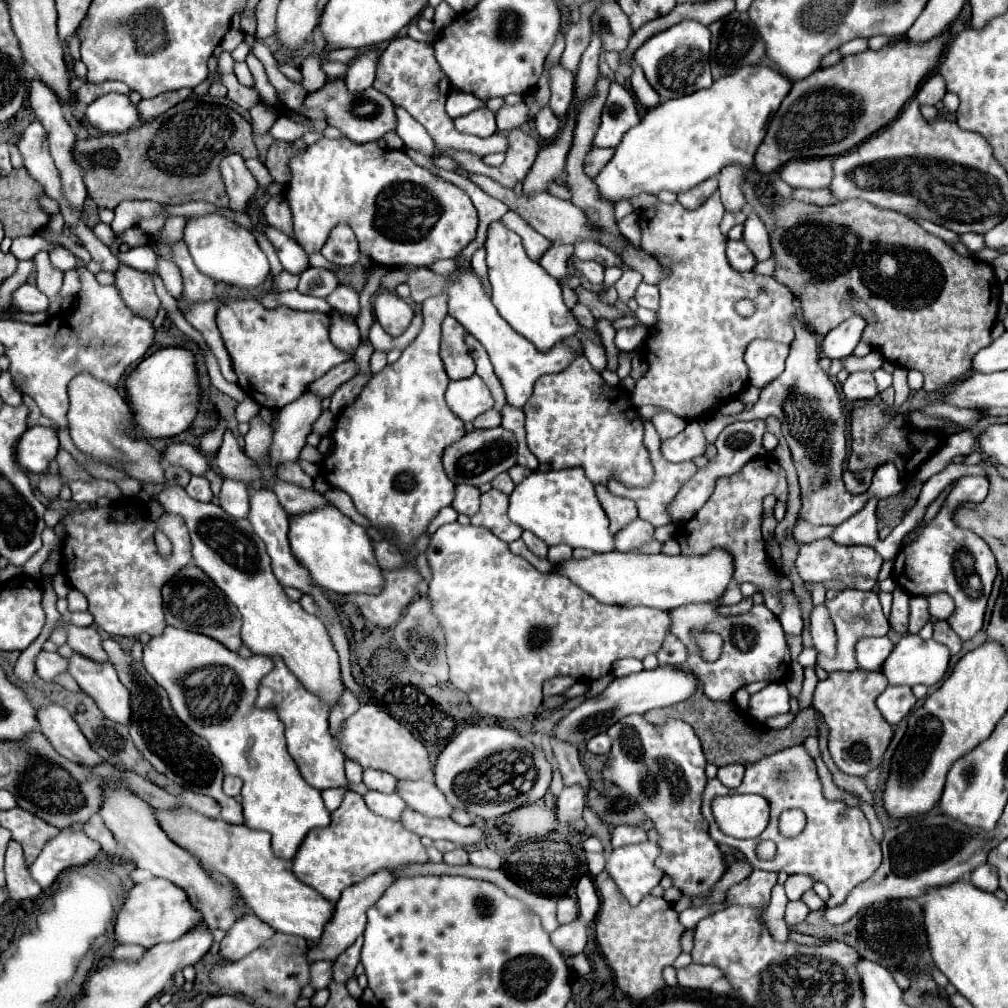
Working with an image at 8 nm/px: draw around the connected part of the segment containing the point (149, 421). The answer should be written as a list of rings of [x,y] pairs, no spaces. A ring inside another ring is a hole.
[[[162,348],[144,358],[126,380],[134,408],[134,430],[144,438],[172,438],[192,426],[202,390],[196,372],[196,356],[186,348]]]

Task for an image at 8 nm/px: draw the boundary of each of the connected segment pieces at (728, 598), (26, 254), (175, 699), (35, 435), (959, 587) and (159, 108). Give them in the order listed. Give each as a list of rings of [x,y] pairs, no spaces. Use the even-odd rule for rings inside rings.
[[[732,583],[731,586],[724,593],[722,598],[719,600],[719,605],[737,604],[742,599],[743,595],[739,589],[739,585],[736,583]]]
[[[41,235],[18,237],[12,241],[10,252],[19,260],[32,259],[39,251],[50,252],[53,250],[53,244]]]
[[[166,626],[166,628],[162,630],[162,634],[150,638],[150,642],[144,644],[144,658],[142,658],[142,662],[144,662],[146,670],[148,670],[148,674],[168,692],[168,698],[170,698],[170,704],[172,704],[176,716],[178,716],[192,732],[196,732],[198,736],[204,736],[204,740],[208,740],[208,744],[210,744],[210,748],[212,748],[212,754],[214,754],[216,758],[220,758],[220,762],[224,764],[224,772],[226,772],[226,774],[232,774],[232,776],[240,776],[240,778],[244,780],[244,786],[242,786],[244,824],[246,824],[248,828],[254,828],[254,830],[266,830],[266,832],[270,832],[270,834],[272,834],[272,850],[274,850],[274,854],[276,854],[278,858],[292,860],[292,858],[296,856],[296,852],[298,852],[302,840],[306,838],[306,834],[308,834],[312,828],[324,828],[324,826],[328,826],[332,818],[330,818],[330,810],[326,810],[326,806],[324,806],[324,802],[322,802],[320,790],[316,790],[314,786],[310,786],[310,784],[302,778],[302,774],[300,774],[296,762],[294,762],[292,756],[288,754],[288,750],[286,750],[286,738],[284,738],[284,724],[280,722],[280,718],[276,716],[276,712],[274,712],[274,710],[258,710],[258,708],[254,708],[258,684],[260,684],[260,680],[274,668],[274,662],[272,662],[268,656],[250,656],[250,658],[242,658],[242,656],[238,656],[236,652],[224,648],[218,640],[212,640],[212,638],[208,638],[208,636],[204,636],[204,634],[198,634],[198,632],[172,628],[172,626]],[[168,654],[184,654],[184,656],[182,656],[182,662],[176,662],[176,664],[172,662],[172,664],[168,664]]]
[[[34,426],[28,428],[18,442],[18,464],[28,472],[46,472],[52,458],[58,454],[56,430]]]
[[[964,476],[958,479],[941,506],[936,518],[932,518],[914,542],[906,544],[894,562],[896,580],[908,578],[908,582],[896,582],[913,596],[928,597],[936,592],[952,596],[956,610],[948,618],[952,630],[960,640],[970,640],[984,626],[984,612],[992,584],[996,578],[996,560],[988,544],[974,532],[960,528],[954,522],[954,511],[965,502],[979,503],[989,492],[989,482],[984,476]]]
[[[184,88],[184,90],[180,90],[180,92],[166,92],[164,96],[156,96],[156,98],[152,98],[152,100],[140,100],[140,104],[136,106],[136,108],[138,108],[138,114],[140,114],[140,120],[142,120],[142,122],[154,120],[156,116],[164,114],[168,108],[172,108],[172,106],[176,106],[178,102],[186,100],[190,94],[192,94],[192,90]]]

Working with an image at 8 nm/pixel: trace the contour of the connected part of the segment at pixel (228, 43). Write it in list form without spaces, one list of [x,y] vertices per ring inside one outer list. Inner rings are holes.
[[[230,28],[230,30],[226,32],[224,40],[222,40],[222,48],[228,50],[228,52],[232,52],[240,42],[244,42],[244,32],[240,32],[240,30],[236,30],[236,28]]]

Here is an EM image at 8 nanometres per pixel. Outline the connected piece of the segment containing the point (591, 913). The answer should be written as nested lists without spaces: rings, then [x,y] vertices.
[[[582,876],[576,883],[576,896],[580,906],[580,920],[590,924],[596,918],[596,912],[600,908],[598,892],[592,884],[590,876]]]

